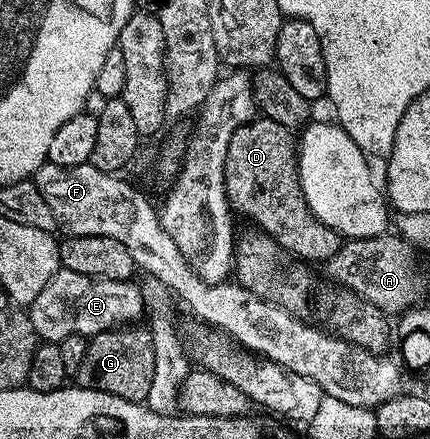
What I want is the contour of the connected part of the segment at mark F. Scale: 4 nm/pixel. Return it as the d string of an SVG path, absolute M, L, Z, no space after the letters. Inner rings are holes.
M48 161L44 166L39 167L37 173L32 176L32 182L41 197L47 202L55 226L59 232L62 231L61 234L68 237L110 237L112 240L118 241L131 254L135 268L143 270L149 274L147 275L149 278L169 288L171 294L174 294L180 301L182 299L188 305L189 309L199 318L197 319L199 322L221 331L245 350L278 365L283 365L286 369L291 369L294 373L299 373L310 381L315 381L325 396L336 397L336 401L345 401L348 405L377 409L384 401L395 399L396 396L403 394L403 368L397 362L394 364L390 359L382 359L386 357L381 354L368 352L362 347L352 345L347 339L340 339L320 327L318 329L310 326L312 324L309 322L288 314L282 307L260 298L236 281L208 283L200 278L185 261L184 255L176 246L176 241L168 236L167 231L163 228L155 204L153 207L140 190L120 178L122 177L113 172L96 169L90 163L66 167Z

